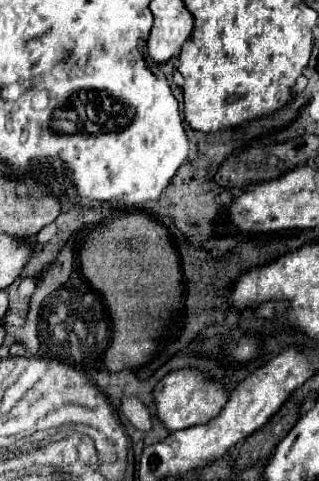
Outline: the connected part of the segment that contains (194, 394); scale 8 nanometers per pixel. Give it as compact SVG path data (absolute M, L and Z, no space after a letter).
M185 368L179 372L167 374L163 380L159 380L157 386L153 388L153 398L155 398L157 418L161 420L165 430L177 432L177 430L191 428L195 424L207 424L211 418L215 418L227 402L227 390L209 382L197 370Z

